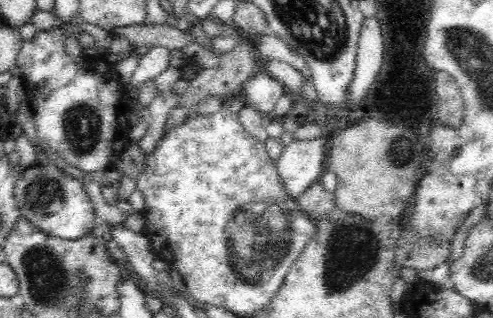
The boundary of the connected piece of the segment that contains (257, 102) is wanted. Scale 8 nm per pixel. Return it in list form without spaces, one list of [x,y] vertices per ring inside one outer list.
[[[260,69],[256,70],[249,82],[244,83],[242,91],[247,107],[268,115],[274,112],[278,99],[286,93],[281,83],[270,79],[270,76]]]

